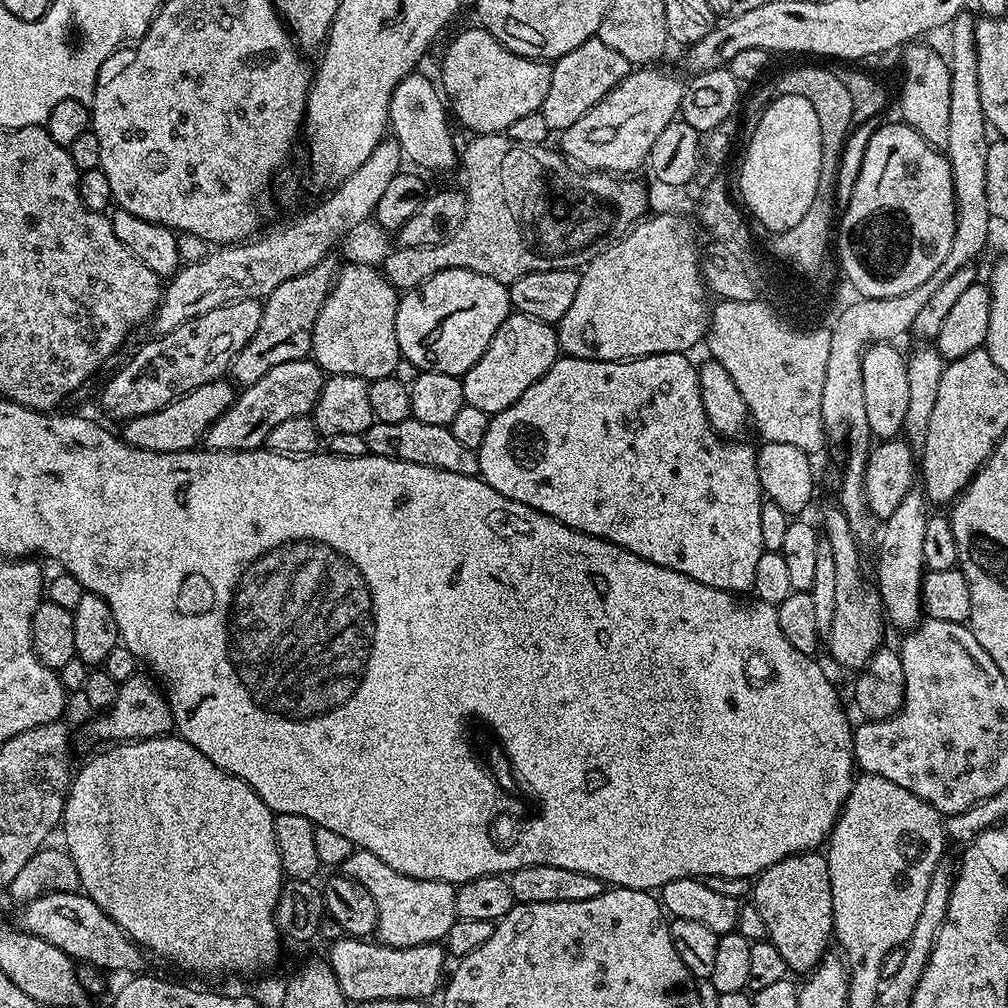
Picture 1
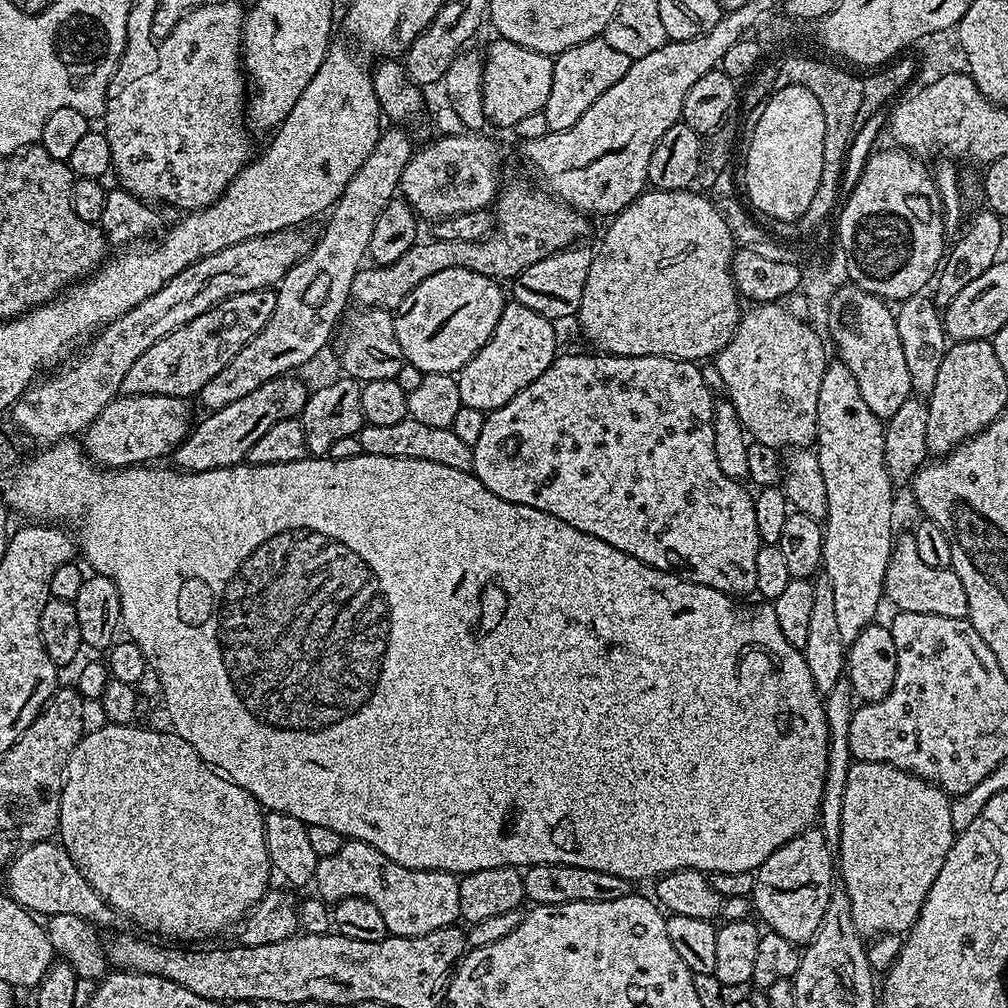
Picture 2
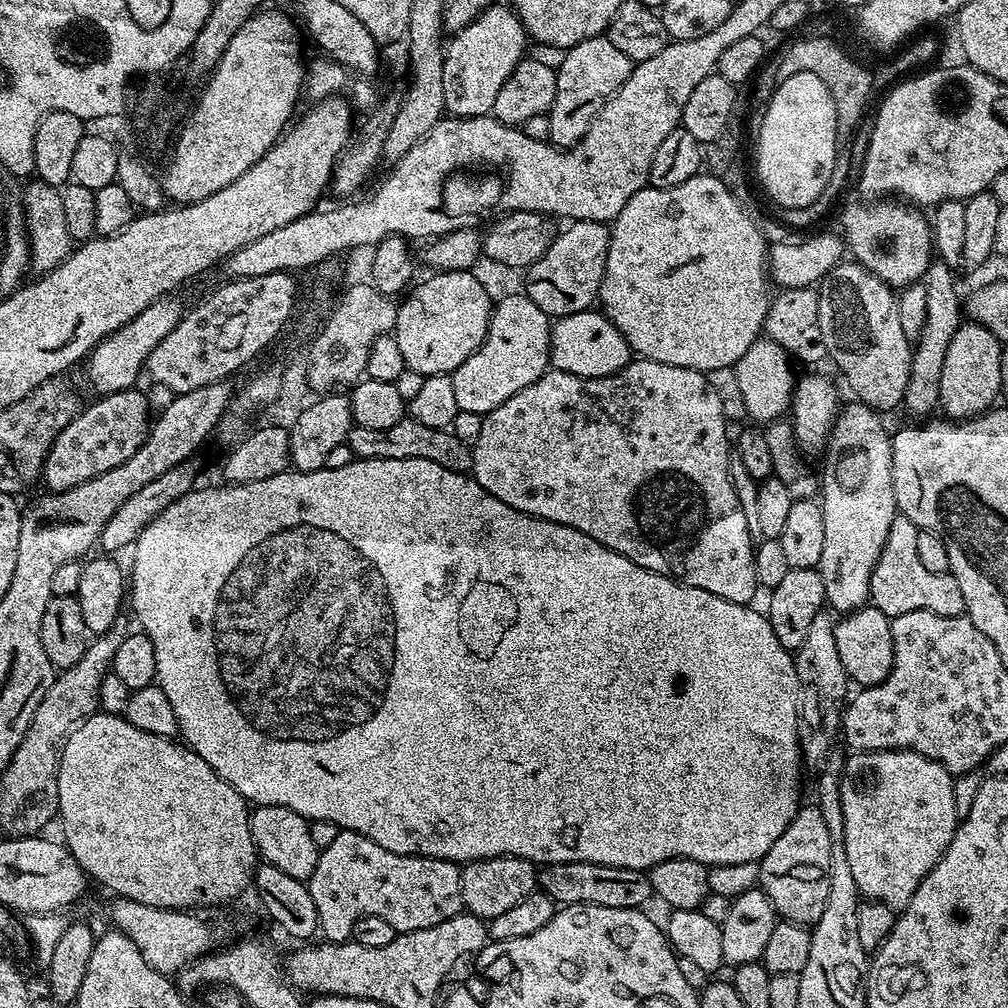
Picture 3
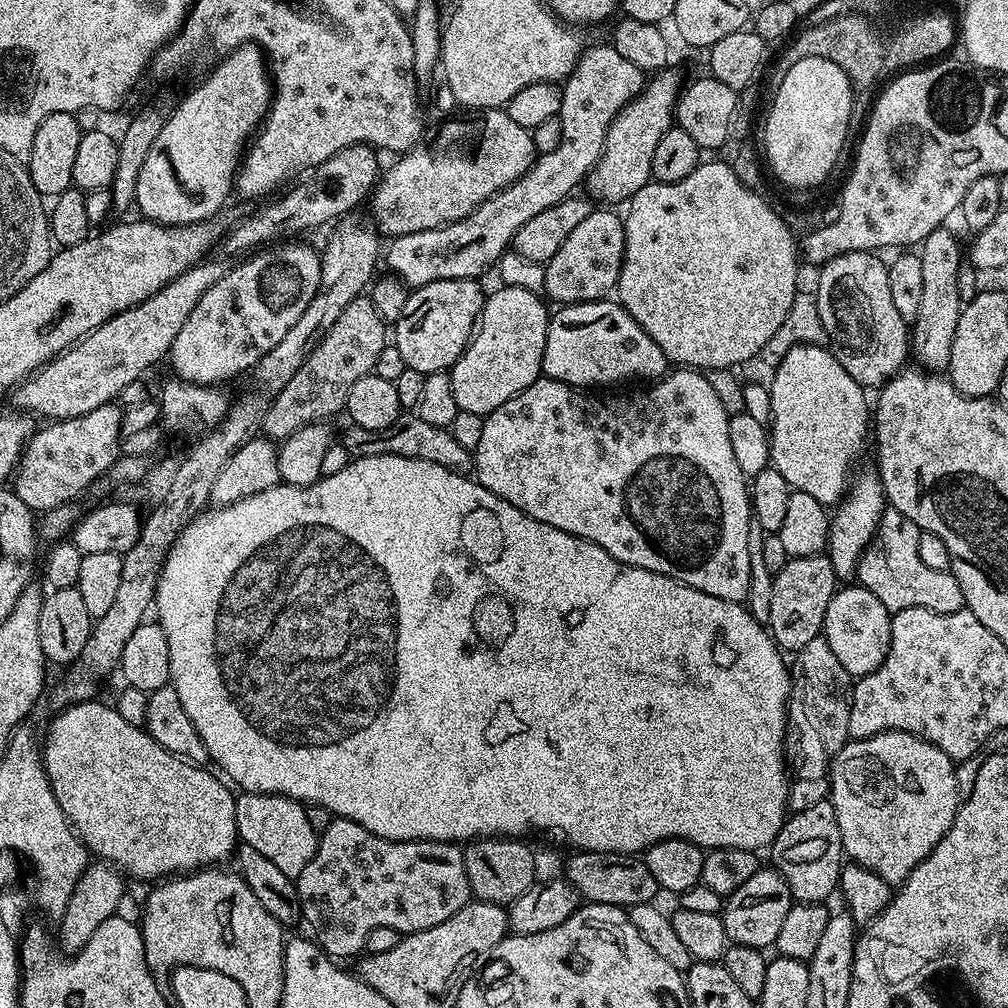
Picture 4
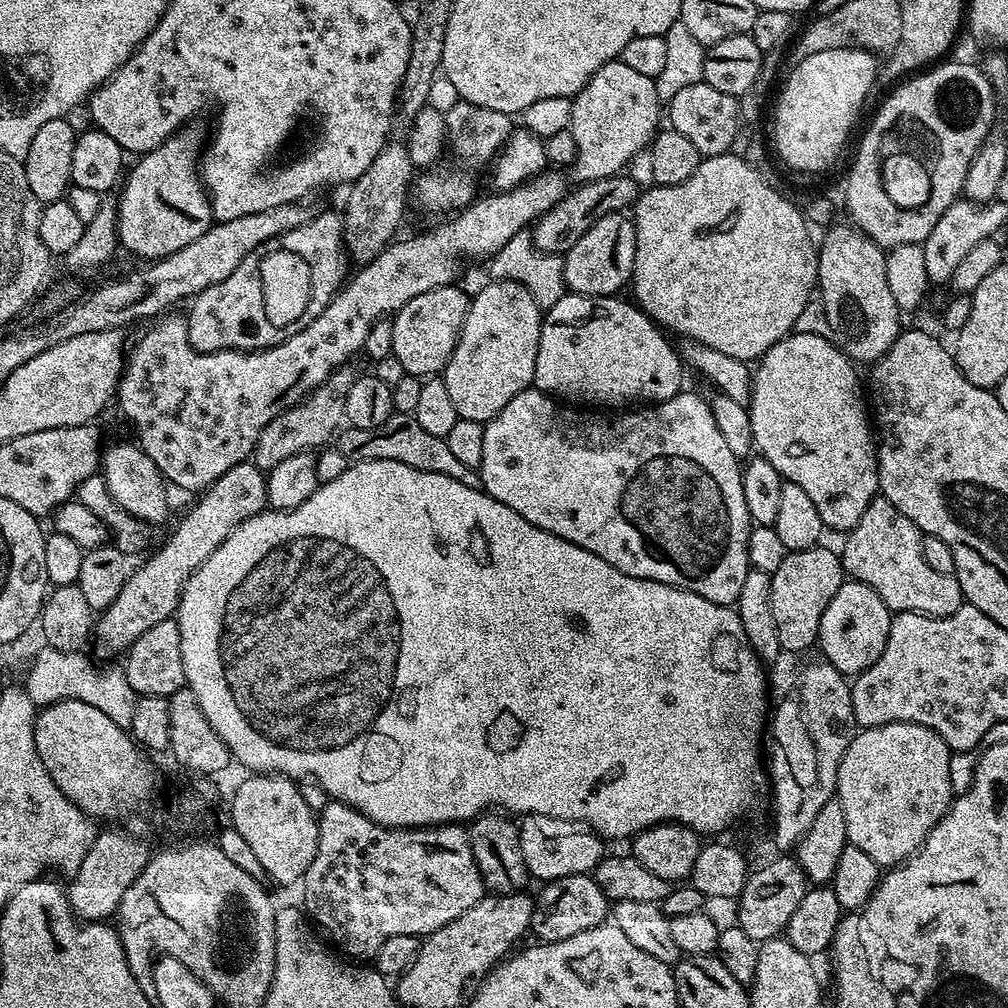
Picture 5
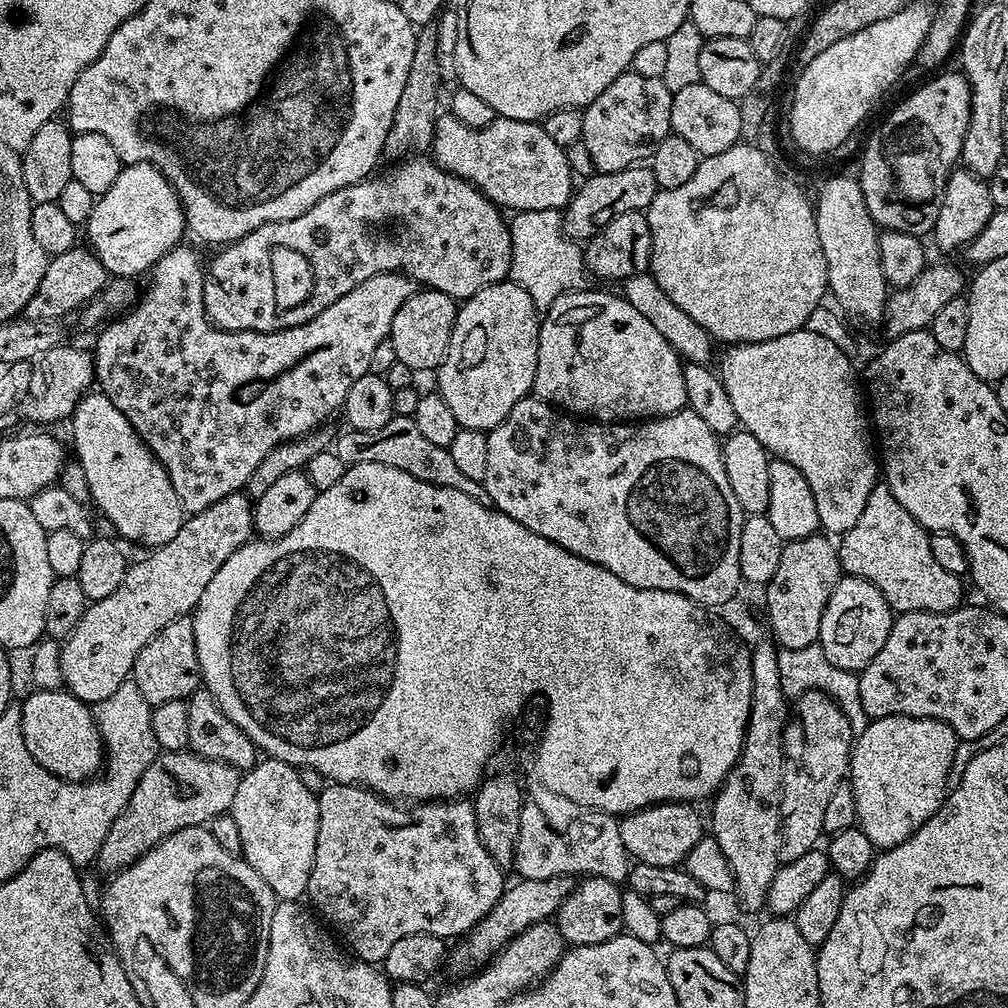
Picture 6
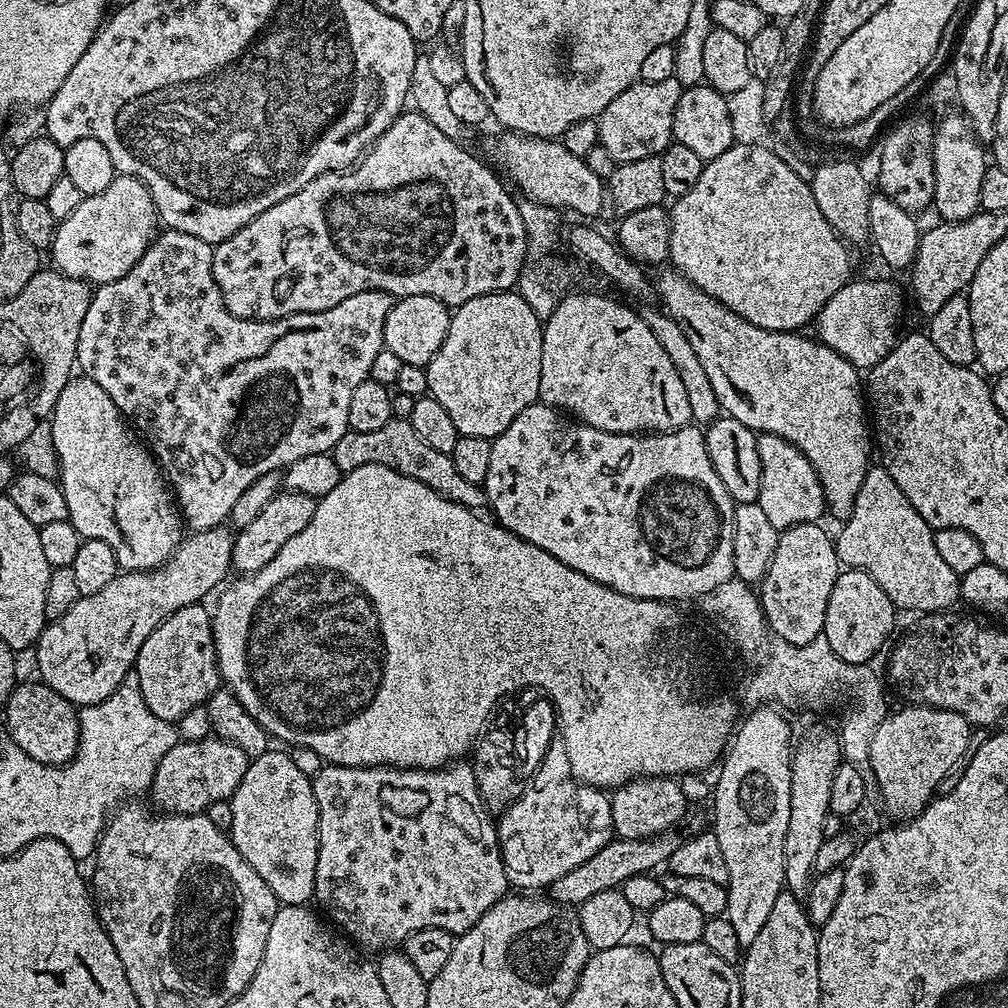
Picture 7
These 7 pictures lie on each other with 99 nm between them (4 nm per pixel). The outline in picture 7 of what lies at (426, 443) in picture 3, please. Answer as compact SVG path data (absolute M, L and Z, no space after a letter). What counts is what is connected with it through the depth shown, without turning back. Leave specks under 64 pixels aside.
M394 418L390 422L386 422L386 426L381 426L379 430L369 430L367 434L350 430L342 438L338 438L338 442L330 454L334 458L334 462L338 462L341 473L358 470L358 466L381 464L392 468L398 474L406 474L406 478L414 478L418 482L430 486L430 490L434 490L450 502L458 502L473 510L480 510L480 507L483 509L486 504L483 487L458 475L451 456L438 454L438 450L426 446L426 442L422 442L422 438L418 438L418 433L414 431L414 426L410 426L408 419Z

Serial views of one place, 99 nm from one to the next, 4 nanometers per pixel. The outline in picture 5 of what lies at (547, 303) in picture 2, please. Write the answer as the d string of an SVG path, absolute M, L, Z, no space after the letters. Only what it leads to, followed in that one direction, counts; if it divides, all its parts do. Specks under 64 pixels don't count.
M611 212L598 218L598 222L594 222L594 226L590 226L590 230L586 230L586 234L582 234L582 238L578 238L578 242L574 242L574 246L570 246L570 250L563 253L565 289L577 296L617 295L621 291L619 288L623 284L625 287L632 279L634 252L637 246L636 226L631 215L624 212Z

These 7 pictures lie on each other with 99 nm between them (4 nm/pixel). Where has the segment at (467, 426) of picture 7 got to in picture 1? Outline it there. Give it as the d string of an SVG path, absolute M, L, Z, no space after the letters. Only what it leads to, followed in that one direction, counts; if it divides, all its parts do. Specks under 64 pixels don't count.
M515 310L509 311L502 326L498 326L494 338L490 338L490 346L486 346L482 358L478 358L478 362L474 362L474 366L463 373L465 404L489 414L506 410L511 404L518 402L518 398L522 398L522 394L526 394L526 390L530 390L530 386L534 386L534 382L538 382L538 378L542 378L546 370L550 370L550 366L560 355L560 343L556 341L556 328L553 325Z

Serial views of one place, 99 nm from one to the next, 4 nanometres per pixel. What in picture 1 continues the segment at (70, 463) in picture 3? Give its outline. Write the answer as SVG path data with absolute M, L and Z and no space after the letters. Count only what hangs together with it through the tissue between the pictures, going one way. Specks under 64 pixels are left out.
M231 379L206 382L206 386L190 390L185 396L179 396L174 402L162 406L162 410L154 410L154 414L142 414L133 420L123 421L122 439L135 448L155 452L187 452L195 449L203 441L209 426L226 414L237 395L237 385Z

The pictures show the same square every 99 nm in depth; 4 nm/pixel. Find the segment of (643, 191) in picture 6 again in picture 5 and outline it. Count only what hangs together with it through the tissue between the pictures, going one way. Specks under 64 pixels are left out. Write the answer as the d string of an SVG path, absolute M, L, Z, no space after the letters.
M628 174L607 176L601 180L585 180L575 185L577 188L565 191L564 197L546 214L542 214L535 224L531 225L530 235L540 252L563 254L602 218L611 212L624 212L635 205L640 195L641 185L636 185Z

